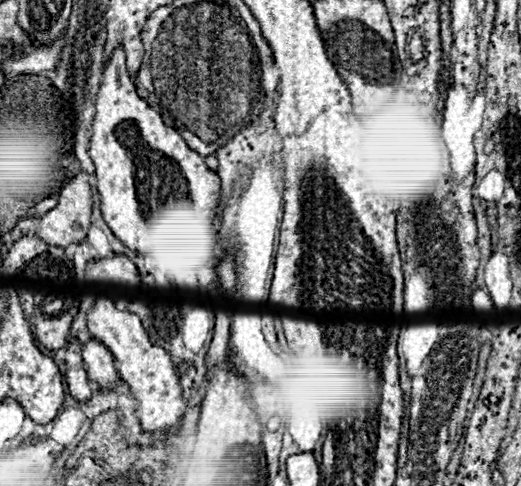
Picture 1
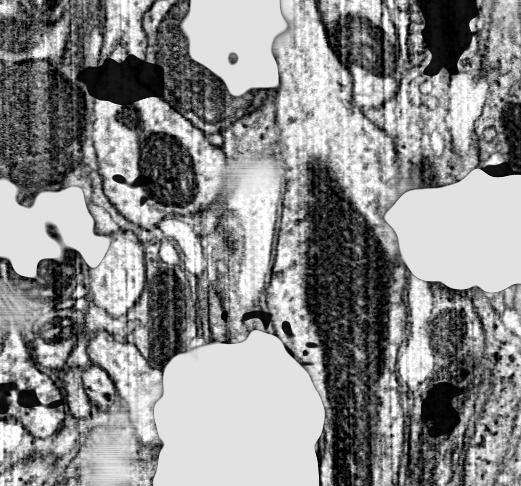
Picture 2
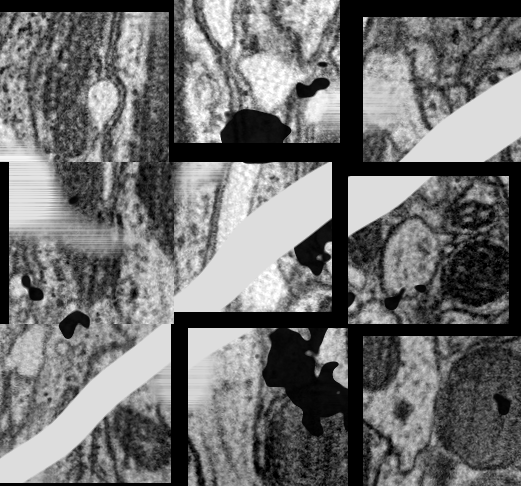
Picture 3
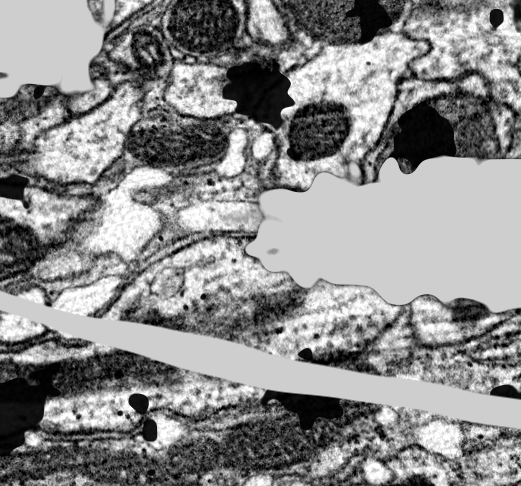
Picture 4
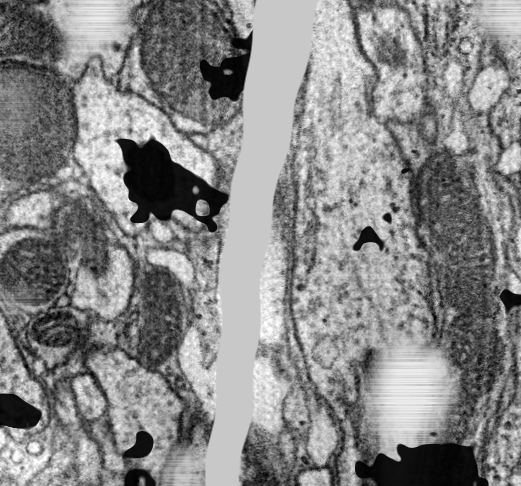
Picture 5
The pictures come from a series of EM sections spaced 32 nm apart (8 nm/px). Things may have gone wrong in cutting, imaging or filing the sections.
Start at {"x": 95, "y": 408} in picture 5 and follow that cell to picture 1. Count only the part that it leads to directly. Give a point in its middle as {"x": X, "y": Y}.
{"x": 102, "y": 367}

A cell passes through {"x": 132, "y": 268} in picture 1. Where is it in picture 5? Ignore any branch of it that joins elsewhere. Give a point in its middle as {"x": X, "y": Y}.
{"x": 108, "y": 293}

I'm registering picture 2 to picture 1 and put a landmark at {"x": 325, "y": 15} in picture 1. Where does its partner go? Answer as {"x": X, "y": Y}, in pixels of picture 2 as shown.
{"x": 326, "y": 7}

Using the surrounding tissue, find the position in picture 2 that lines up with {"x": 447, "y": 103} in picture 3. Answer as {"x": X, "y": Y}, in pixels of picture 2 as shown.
{"x": 91, "y": 399}

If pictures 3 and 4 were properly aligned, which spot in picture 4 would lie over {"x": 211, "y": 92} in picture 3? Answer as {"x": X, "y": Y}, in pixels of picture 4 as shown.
{"x": 167, "y": 277}

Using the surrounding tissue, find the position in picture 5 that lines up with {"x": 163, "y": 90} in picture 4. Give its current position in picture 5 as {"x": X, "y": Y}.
{"x": 97, "y": 320}

